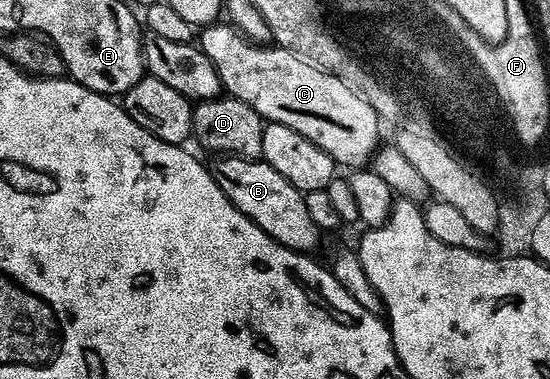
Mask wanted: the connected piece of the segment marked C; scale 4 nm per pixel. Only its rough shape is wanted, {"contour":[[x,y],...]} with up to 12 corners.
{"contour":[[211,24],[223,91],[339,167],[380,146],[378,114],[281,46]]}

